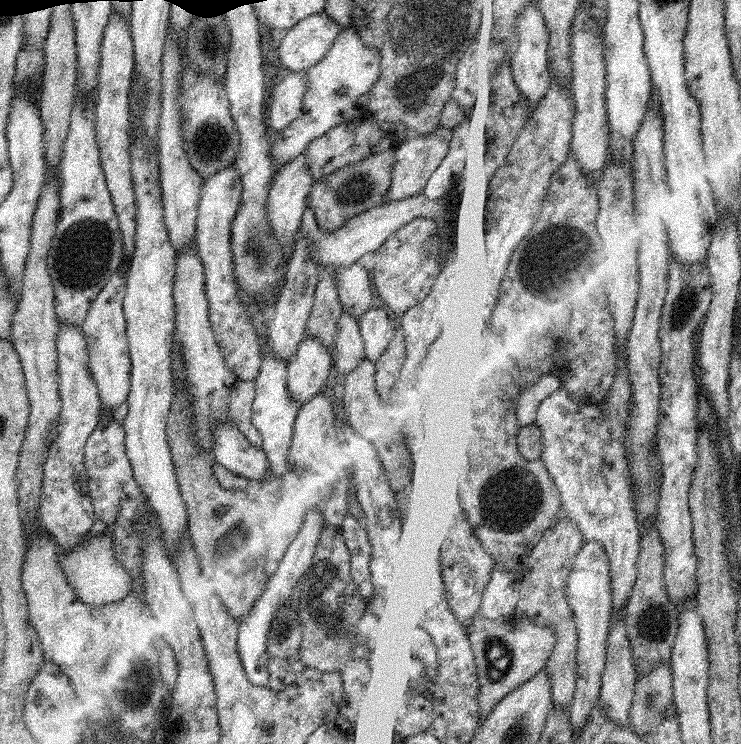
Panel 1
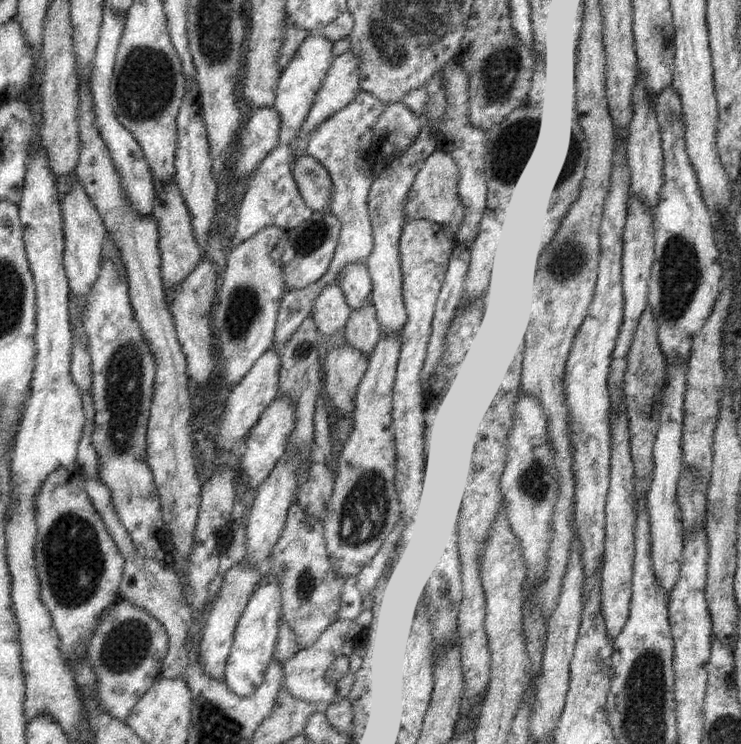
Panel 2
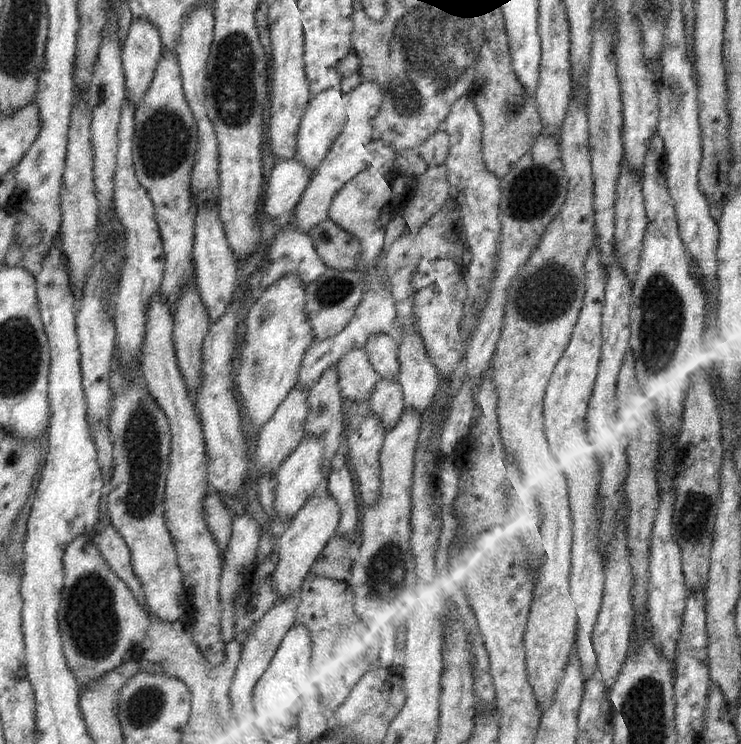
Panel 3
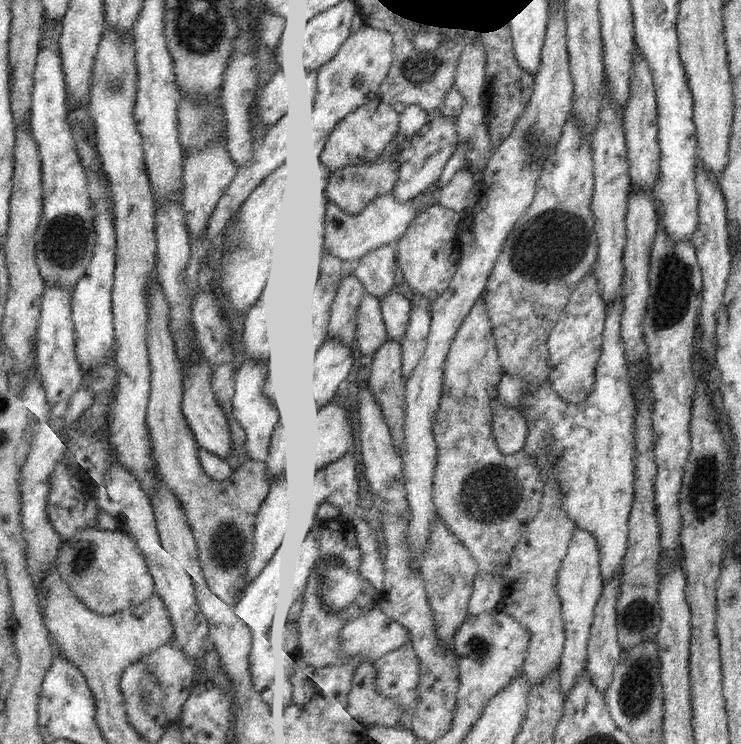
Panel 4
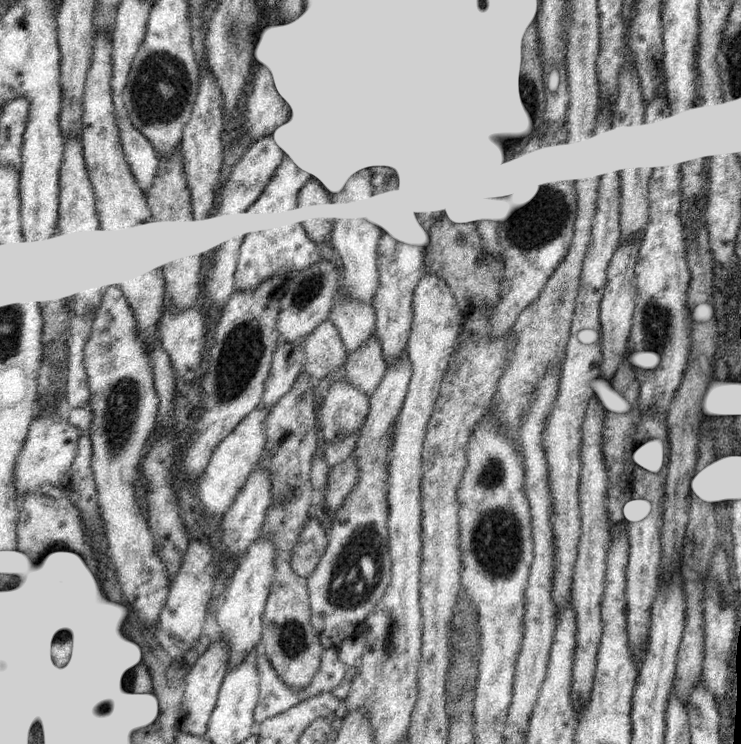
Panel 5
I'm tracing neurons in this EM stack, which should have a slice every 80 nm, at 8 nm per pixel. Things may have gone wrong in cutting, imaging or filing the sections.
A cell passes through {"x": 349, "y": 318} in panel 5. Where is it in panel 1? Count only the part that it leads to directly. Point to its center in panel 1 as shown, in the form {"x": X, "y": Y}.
{"x": 377, "y": 327}

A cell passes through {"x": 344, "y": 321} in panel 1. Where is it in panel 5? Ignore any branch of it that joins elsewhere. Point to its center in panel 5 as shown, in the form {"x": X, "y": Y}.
{"x": 326, "y": 351}

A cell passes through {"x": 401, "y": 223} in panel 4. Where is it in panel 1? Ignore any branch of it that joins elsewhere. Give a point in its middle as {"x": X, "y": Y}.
{"x": 366, "y": 234}

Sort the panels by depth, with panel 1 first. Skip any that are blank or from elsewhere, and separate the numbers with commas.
1, 4, 3, 2, 5

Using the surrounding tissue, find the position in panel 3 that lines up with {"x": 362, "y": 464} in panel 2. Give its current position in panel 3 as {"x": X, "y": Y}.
{"x": 385, "y": 525}

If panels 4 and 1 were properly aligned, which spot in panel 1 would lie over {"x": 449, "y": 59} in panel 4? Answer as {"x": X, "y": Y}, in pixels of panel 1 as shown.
{"x": 441, "y": 71}

